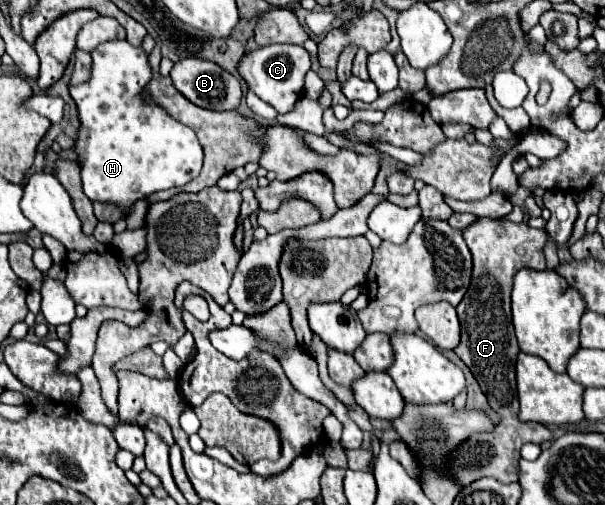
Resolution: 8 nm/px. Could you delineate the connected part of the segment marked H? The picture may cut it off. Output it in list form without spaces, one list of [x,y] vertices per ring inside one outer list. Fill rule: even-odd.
[[[112,39],[90,55],[90,79],[82,85],[68,85],[80,121],[72,149],[88,199],[110,203],[128,217],[136,201],[192,181],[202,169],[202,147],[190,127],[148,101],[146,85],[152,69],[142,47],[132,47],[126,39]]]

